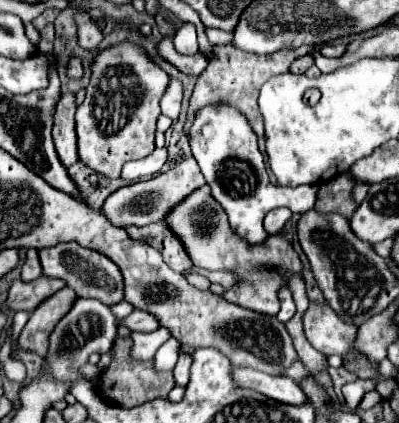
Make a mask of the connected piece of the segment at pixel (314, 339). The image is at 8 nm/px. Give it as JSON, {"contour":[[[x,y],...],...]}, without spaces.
{"contour":[[[310,305],[303,317],[303,328],[310,345],[322,355],[344,355],[352,347],[358,329],[346,325],[328,305]]]}

